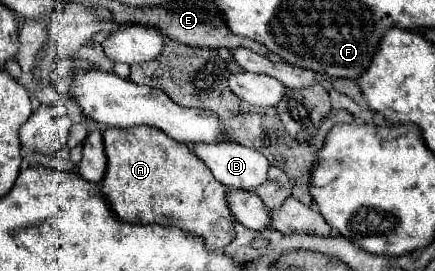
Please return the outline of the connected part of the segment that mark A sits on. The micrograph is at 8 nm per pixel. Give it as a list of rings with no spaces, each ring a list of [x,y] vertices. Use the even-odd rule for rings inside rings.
[[[134,126],[134,130],[106,128],[104,146],[108,164],[100,186],[118,218],[120,214],[134,214],[142,224],[156,222],[176,226],[202,238],[208,250],[224,250],[234,240],[236,220],[228,210],[228,190],[186,144],[174,142],[174,138],[162,134],[162,130]]]

